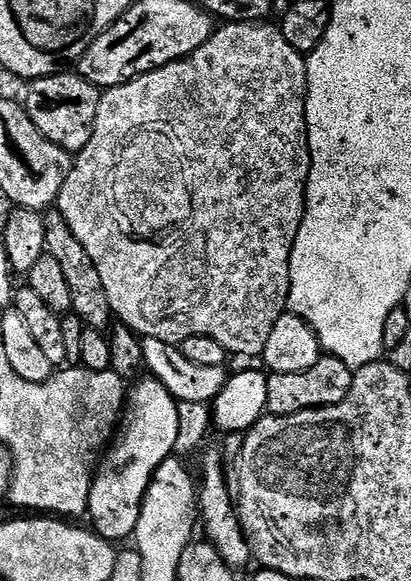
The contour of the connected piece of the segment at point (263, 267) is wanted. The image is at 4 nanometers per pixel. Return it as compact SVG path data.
M261 22L259 24L230 24L221 23L213 31L209 40L198 50L194 50L191 56L183 60L170 62L164 68L156 68L153 72L142 74L125 84L119 84L116 88L109 88L101 95L100 105L98 106L98 118L94 118L94 134L90 142L81 152L75 153L72 161L72 169L66 178L66 186L62 186L62 194L58 201L58 211L66 218L70 230L74 230L74 236L86 246L86 254L94 258L94 266L98 266L98 275L102 278L102 286L106 286L106 298L110 298L113 317L119 323L125 324L132 329L137 336L143 338L158 338L162 342L170 342L179 346L186 342L186 338L195 336L205 336L214 338L233 357L236 356L256 356L263 357L264 347L270 332L280 318L289 311L288 295L290 294L290 254L294 250L294 242L298 238L298 230L302 226L304 217L304 203L306 202L306 190L308 189L308 175L310 174L310 146L308 145L308 127L306 126L306 98L308 97L308 66L305 57L286 38L279 30L279 27L272 22Z

